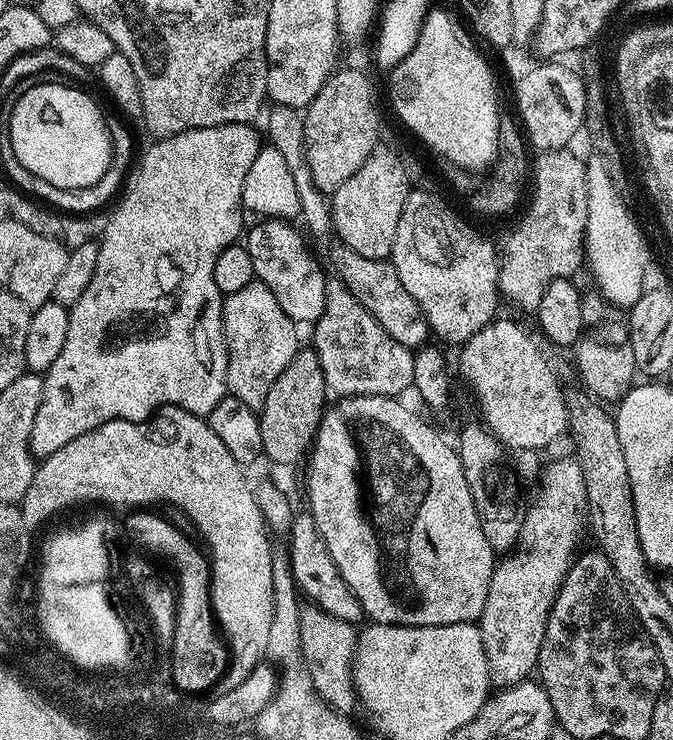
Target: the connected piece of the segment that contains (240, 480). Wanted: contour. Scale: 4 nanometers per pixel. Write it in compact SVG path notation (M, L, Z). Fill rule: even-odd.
M166 407L159 412L153 412L146 420L140 422L130 422L129 420L111 420L78 438L74 442L66 442L62 450L54 454L43 457L37 463L36 473L30 482L30 490L26 490L23 500L19 501L18 507L22 510L22 518L28 525L44 524L51 516L59 514L63 508L72 508L75 504L84 504L87 500L101 500L104 504L125 504L128 510L136 510L141 506L156 506L152 504L172 504L175 510L182 511L189 517L194 525L195 531L198 530L204 535L204 540L208 543L207 551L210 553L211 563L211 593L212 611L215 613L215 623L222 629L223 639L230 649L230 663L224 676L221 677L218 688L220 692L234 690L234 686L242 686L246 678L256 669L256 665L265 659L268 643L270 642L270 618L272 617L272 558L274 549L268 541L270 537L269 529L266 527L263 514L256 501L256 493L253 485L248 485L248 480L244 477L245 469L230 455L230 450L226 450L226 445L219 440L218 434L210 430L207 419L190 414L181 408Z

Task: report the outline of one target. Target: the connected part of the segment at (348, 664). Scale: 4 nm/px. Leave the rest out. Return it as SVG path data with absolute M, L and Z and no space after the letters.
M304 606L301 607L300 610L300 651L302 653L302 664L303 667L308 670L308 677L312 679L312 685L314 686L314 690L318 695L321 696L324 701L329 704L334 711L341 714L352 714L352 711L355 708L358 708L358 697L356 694L356 683L352 680L352 665L356 658L356 642L358 639L358 628L357 625L351 624L350 622L342 622L338 618L334 618L330 614L326 614L322 609L317 608L315 606Z

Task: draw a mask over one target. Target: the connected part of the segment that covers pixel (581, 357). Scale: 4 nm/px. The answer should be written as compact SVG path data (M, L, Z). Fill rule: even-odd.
M593 290L584 296L582 326L584 333L580 335L580 343L575 345L574 353L576 352L576 368L580 371L580 378L589 388L585 389L597 401L619 402L634 387L638 376L625 309L616 308L607 296Z

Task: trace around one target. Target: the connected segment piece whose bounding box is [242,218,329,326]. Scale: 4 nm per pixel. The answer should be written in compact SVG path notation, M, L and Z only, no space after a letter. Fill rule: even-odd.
M261 219L252 229L247 229L242 243L254 262L254 277L259 283L270 286L270 294L278 298L278 306L295 320L297 325L315 325L326 306L326 286L329 277L324 276L320 264L300 245L300 236L287 220Z

